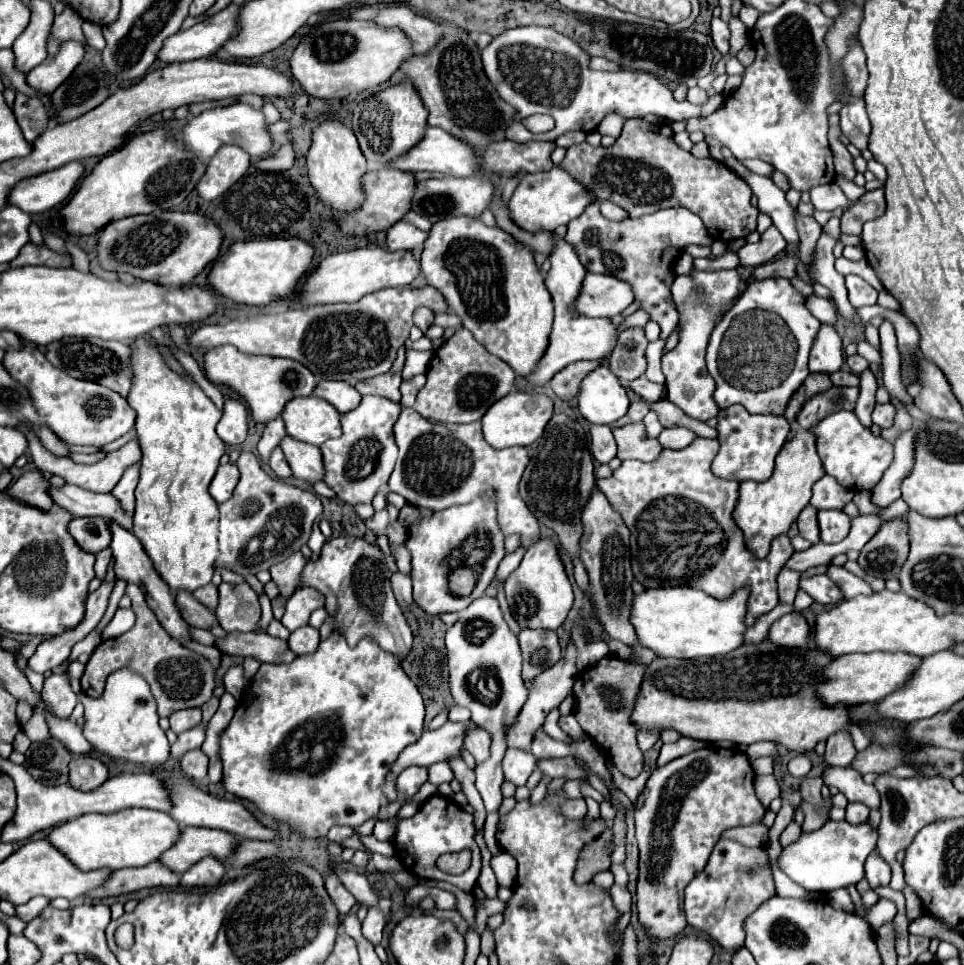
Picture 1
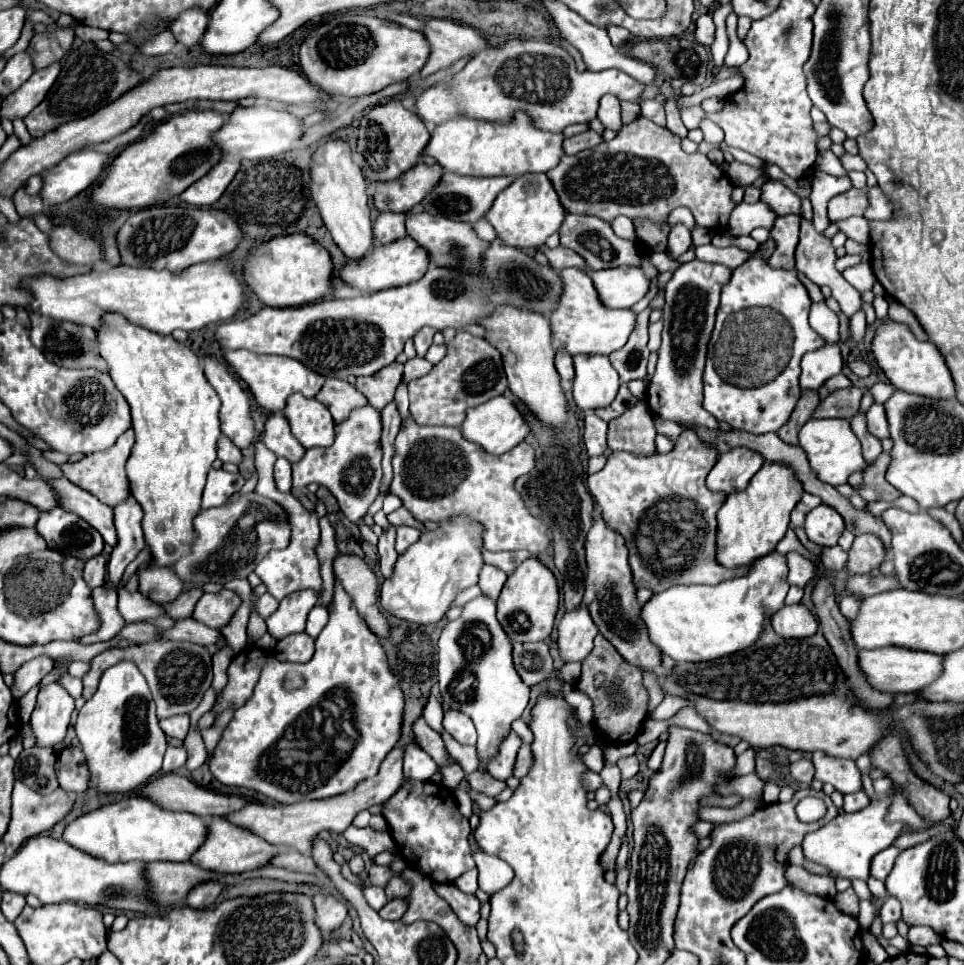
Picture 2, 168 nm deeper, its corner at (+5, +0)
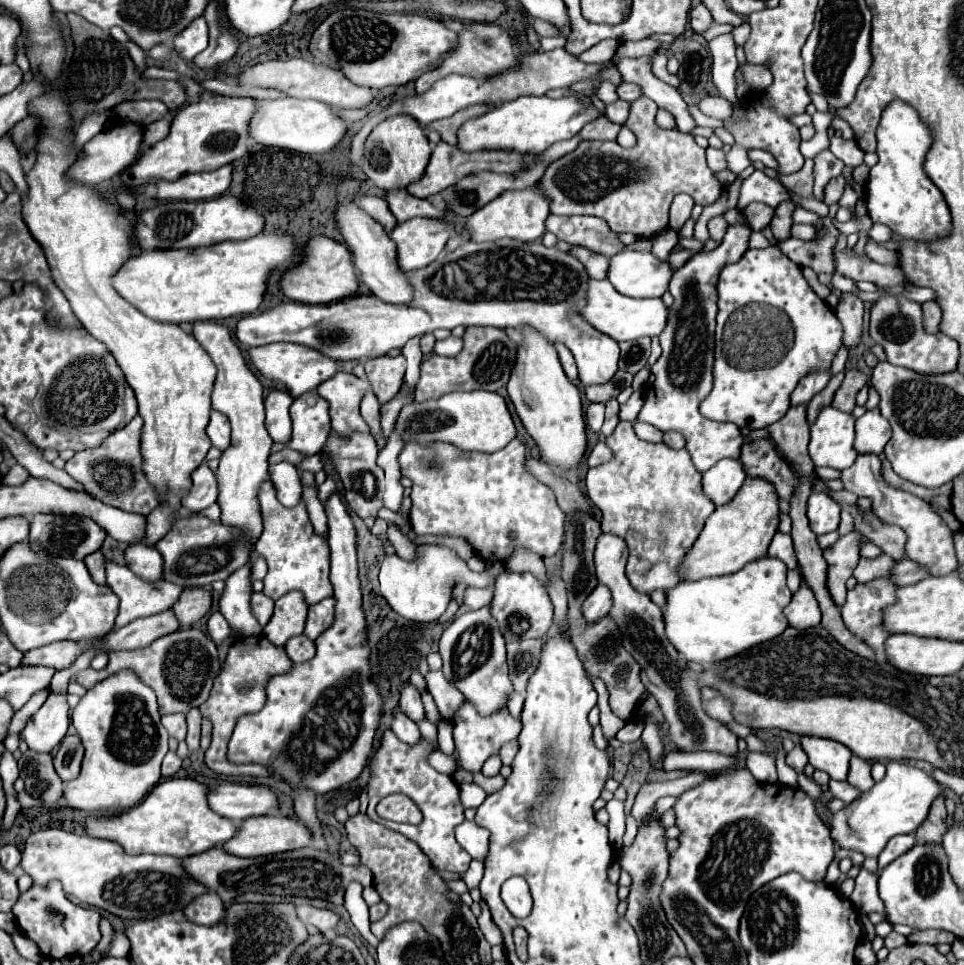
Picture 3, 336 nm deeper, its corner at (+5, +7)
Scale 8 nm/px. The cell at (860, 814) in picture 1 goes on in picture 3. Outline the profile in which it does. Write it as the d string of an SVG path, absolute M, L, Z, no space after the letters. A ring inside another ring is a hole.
M852 757L850 759L850 771L848 771L848 783L862 789L862 791L868 791L872 785L874 785L874 779L870 777L870 763L860 759L860 757Z

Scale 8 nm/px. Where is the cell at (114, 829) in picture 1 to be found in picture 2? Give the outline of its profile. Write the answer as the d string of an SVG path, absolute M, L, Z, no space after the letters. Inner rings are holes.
M128 796L114 804L100 806L98 810L72 820L62 832L62 840L106 862L186 862L190 854L200 848L204 838L206 822L202 822L200 816L190 812L168 812L140 796Z

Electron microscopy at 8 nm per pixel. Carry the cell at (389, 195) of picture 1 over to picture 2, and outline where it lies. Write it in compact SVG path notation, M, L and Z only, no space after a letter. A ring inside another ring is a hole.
M418 164L410 168L410 172L404 172L398 180L376 182L374 206L378 212L406 214L434 188L440 176L442 168L438 164L434 166Z

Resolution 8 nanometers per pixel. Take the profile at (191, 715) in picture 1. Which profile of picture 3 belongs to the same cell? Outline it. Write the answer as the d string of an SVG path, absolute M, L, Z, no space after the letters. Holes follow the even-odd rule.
M174 713L174 715L164 715L162 725L168 729L170 737L182 741L186 737L186 717L184 713Z

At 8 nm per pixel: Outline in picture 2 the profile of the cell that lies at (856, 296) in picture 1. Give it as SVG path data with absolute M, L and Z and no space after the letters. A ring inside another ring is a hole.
M862 262L862 264L858 264L858 266L854 266L854 268L848 268L848 270L844 270L842 272L842 276L860 292L860 294L864 294L864 292L868 292L870 288L872 288L872 284L876 282L876 278L874 278L874 272L872 272L872 268L870 268L870 264L868 262Z

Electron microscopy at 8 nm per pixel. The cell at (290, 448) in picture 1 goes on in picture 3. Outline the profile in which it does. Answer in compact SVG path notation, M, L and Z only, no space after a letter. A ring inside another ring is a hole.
M272 389L264 401L266 407L266 429L274 443L288 443L292 435L292 421L288 409L292 405L292 395L288 391Z

